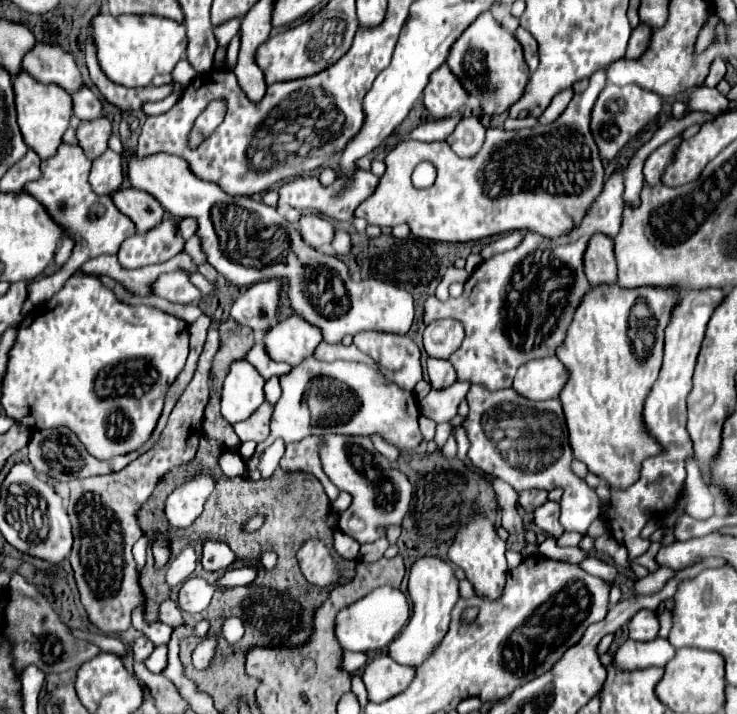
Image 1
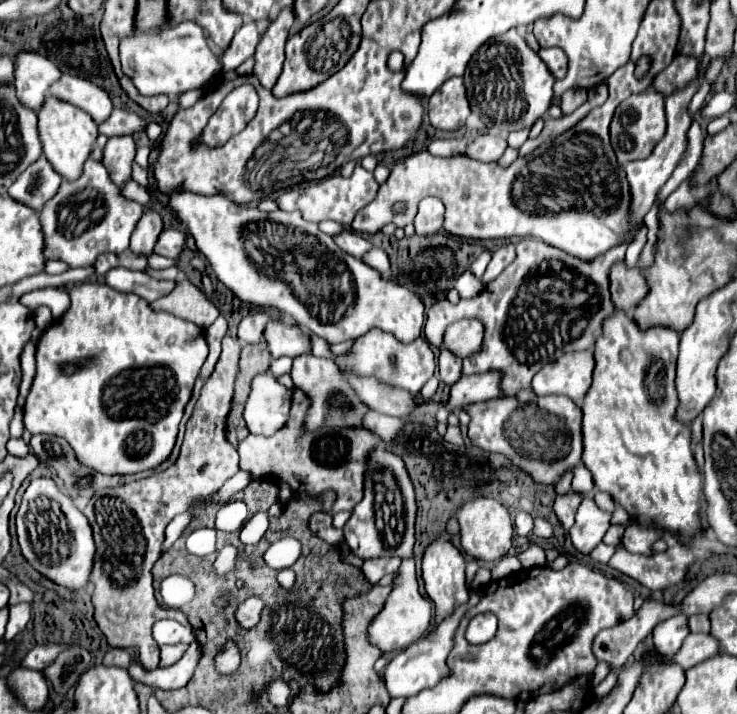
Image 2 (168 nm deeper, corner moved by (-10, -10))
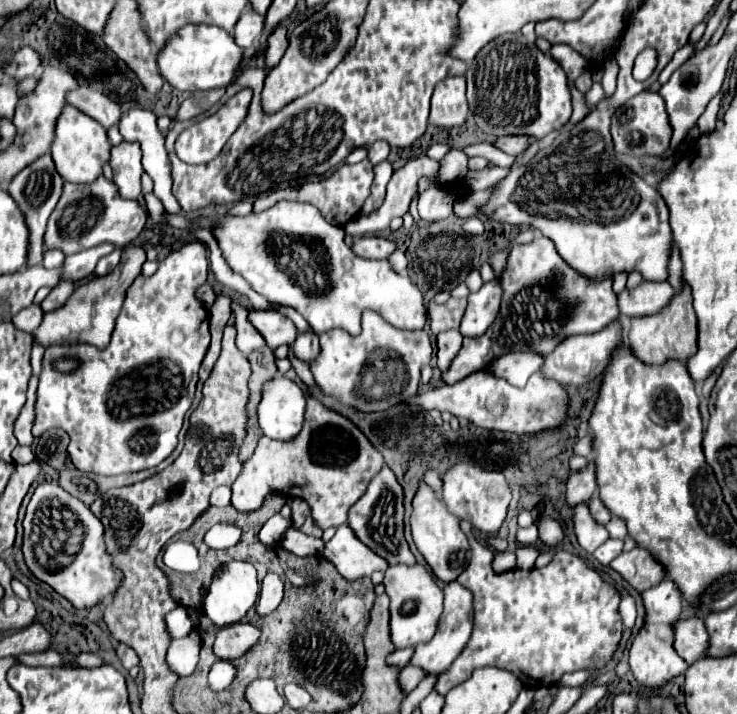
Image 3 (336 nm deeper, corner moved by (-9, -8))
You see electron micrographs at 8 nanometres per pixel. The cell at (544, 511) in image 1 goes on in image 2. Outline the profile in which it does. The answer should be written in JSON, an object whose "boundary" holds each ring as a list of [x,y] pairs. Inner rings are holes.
{"boundary":[[[572,491],[554,501],[554,513],[556,513],[558,521],[562,523],[564,531],[570,531],[570,527],[574,525],[574,517],[576,517],[576,509],[578,509],[580,501],[582,501],[582,497]]]}

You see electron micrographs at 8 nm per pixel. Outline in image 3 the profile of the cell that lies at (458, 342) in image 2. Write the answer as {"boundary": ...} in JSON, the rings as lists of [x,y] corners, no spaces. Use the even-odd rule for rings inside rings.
{"boundary":[[[499,279],[483,283],[483,287],[477,293],[469,295],[469,305],[459,327],[463,337],[479,337],[487,331],[487,327],[493,323],[493,319],[499,313],[501,297],[503,289]]]}

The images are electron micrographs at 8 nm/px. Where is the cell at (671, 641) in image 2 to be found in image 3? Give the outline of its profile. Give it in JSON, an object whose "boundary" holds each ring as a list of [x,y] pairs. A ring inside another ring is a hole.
{"boundary":[[[691,617],[691,619],[681,619],[675,625],[675,649],[677,653],[687,661],[695,663],[697,659],[705,657],[707,647],[709,647],[709,637],[703,619]]]}

